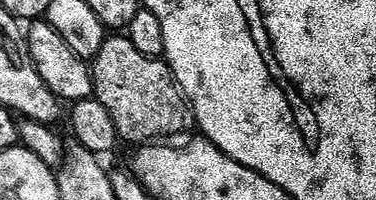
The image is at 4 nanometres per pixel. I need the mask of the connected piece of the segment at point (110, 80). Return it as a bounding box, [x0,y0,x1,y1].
[92,36,188,144]

